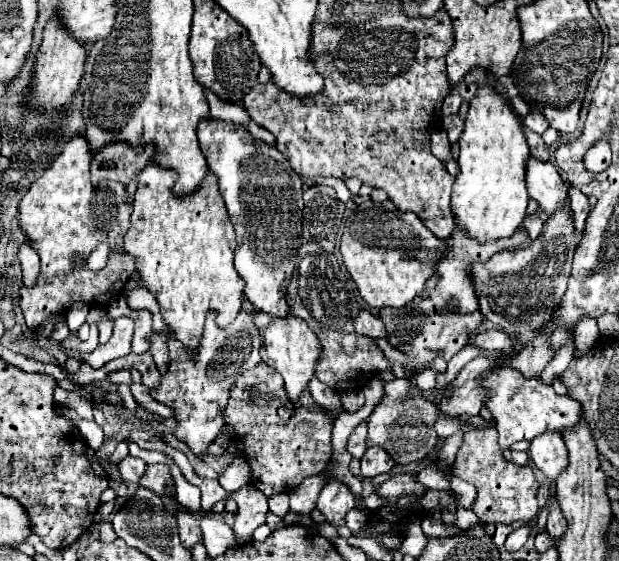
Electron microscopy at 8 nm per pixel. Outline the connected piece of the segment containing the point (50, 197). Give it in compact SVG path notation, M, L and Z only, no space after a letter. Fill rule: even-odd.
M84 134L72 136L62 154L52 166L30 186L28 194L20 202L20 228L32 240L40 254L42 266L38 284L34 288L20 290L20 306L28 328L36 328L46 320L50 312L64 312L72 302L82 300L88 304L110 304L124 292L124 284L134 272L134 256L122 248L124 232L130 228L132 204L128 202L126 186L118 184L118 190L94 188L90 182L90 162L94 152L86 144ZM108 242L108 264L102 270L76 270L74 254L82 256L86 266L94 248Z

